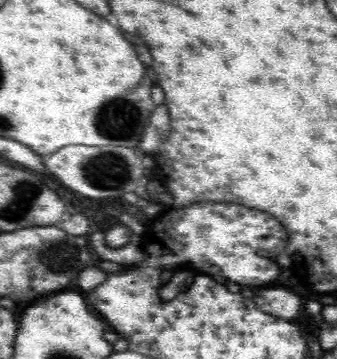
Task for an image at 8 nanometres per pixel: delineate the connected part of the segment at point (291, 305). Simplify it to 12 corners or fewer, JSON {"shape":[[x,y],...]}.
{"shape":[[289,288],[260,290],[260,310],[291,320],[302,310],[300,294]]}

